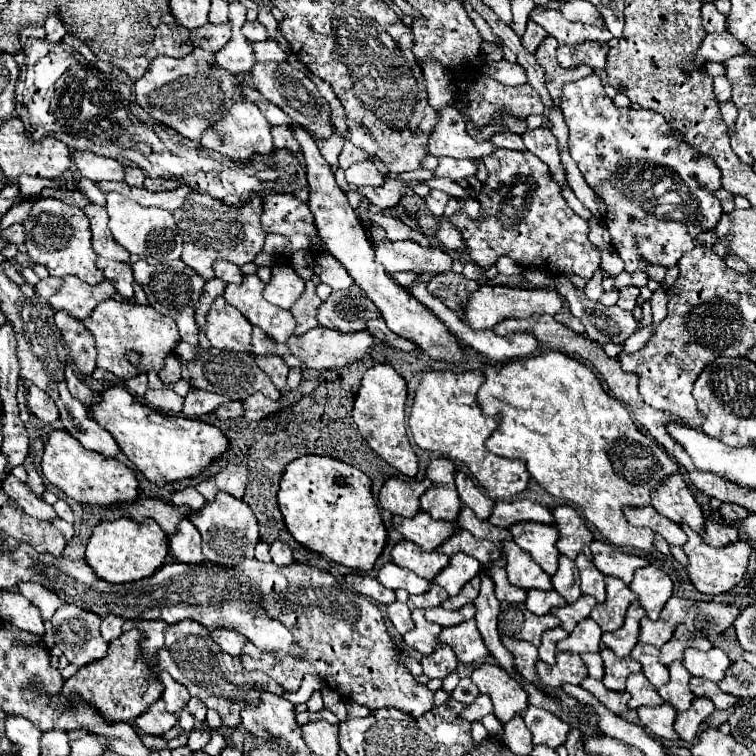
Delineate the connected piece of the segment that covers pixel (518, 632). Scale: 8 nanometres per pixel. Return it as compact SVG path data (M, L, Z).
M523 603L517 605L503 605L499 631L501 633L515 633L513 637L519 641L529 641L533 645L541 643L541 633L547 629L559 627L561 621L557 621L555 615L533 615Z

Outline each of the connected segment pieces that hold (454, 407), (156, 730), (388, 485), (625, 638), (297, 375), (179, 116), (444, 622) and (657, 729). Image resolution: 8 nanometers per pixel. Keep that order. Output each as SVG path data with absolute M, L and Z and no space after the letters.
M429 371L423 375L415 401L411 407L409 427L419 449L437 451L441 457L459 459L471 471L471 475L479 481L479 485L487 491L493 501L505 501L521 493L531 475L525 469L523 461L503 459L485 449L487 437L495 431L495 423L499 415L485 417L477 405L477 389L483 385L483 371Z
M163 699L155 701L143 715L139 715L139 717L135 719L135 725L137 725L141 731L149 733L149 735L163 735L163 733L167 733L169 729L173 729L175 723L177 723L177 717L167 713Z
M391 477L385 481L379 493L379 503L385 511L401 517L413 517L421 511L419 497L429 489L431 481L425 477L423 481L417 481L417 495L413 489L413 481L403 481L397 477Z
M633 601L625 623L621 629L613 631L613 633L603 633L603 643L617 655L617 657L627 657L631 653L631 649L637 645L637 637L639 637L639 625L641 619L645 617L645 609L641 607L639 601Z
M291 369L289 377L287 377L287 385L285 385L285 389L281 389L281 393L285 395L289 391L295 391L299 387L299 383L301 383L301 369Z
M193 49L181 59L155 57L145 75L135 81L137 103L163 125L197 141L211 123L219 121L227 113L233 103L233 85L239 81L229 71L215 67L213 55L215 53L203 49Z
M465 605L465 609L457 609L457 611L447 611L443 607L433 607L425 611L427 621L437 623L441 627L453 627L459 625L463 621L469 621L475 617L475 605Z
M665 703L665 705L657 705L657 707L639 707L637 713L639 713L639 719L643 721L643 725L659 739L669 739L669 741L677 739L677 731L673 729L677 711L671 705Z

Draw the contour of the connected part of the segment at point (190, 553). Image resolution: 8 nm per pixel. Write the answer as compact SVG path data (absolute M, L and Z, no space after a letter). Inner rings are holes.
M189 519L181 521L179 533L171 537L171 555L179 563L201 563L205 557L201 553L201 535Z

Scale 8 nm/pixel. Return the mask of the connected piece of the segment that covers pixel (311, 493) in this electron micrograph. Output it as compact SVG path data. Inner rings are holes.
M305 455L287 465L277 501L295 541L339 565L357 571L373 569L385 547L387 531L371 495L371 479L365 473L333 457Z

